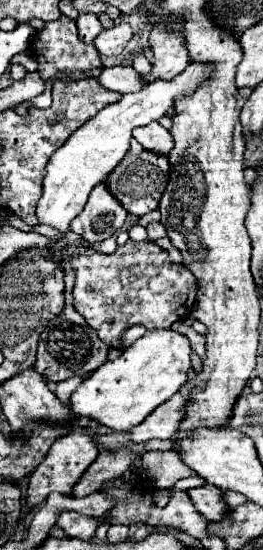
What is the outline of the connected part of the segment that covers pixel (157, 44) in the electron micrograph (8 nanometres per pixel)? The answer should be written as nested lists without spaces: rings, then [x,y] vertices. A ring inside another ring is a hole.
[[[175,18],[171,22],[171,30],[167,30],[167,24],[155,24],[149,34],[149,46],[155,54],[153,58],[153,72],[147,76],[149,82],[155,78],[171,80],[173,76],[181,74],[183,68],[191,62],[187,44],[185,44],[185,30],[183,30],[183,18]]]

